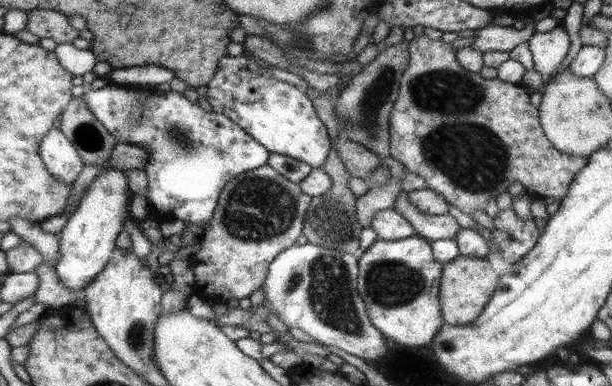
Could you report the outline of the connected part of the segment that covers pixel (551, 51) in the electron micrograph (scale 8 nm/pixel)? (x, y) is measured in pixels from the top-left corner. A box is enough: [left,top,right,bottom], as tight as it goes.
[526,26,570,80]

